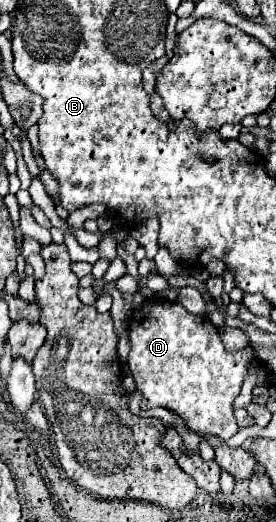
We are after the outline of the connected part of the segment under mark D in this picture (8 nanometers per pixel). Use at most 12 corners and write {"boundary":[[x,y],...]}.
{"boundary":[[144,301],[128,327],[142,409],[236,435],[254,365],[208,315]]}

